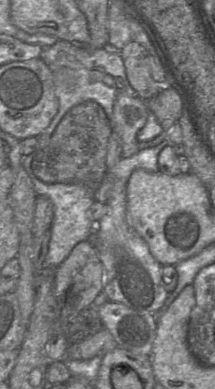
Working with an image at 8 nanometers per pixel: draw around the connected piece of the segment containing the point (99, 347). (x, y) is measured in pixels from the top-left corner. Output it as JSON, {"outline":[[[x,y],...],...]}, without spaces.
{"outline":[[[102,326],[102,328],[92,336],[69,344],[66,355],[67,358],[73,360],[88,360],[97,356],[102,357],[117,346],[118,344],[109,330]]]}

